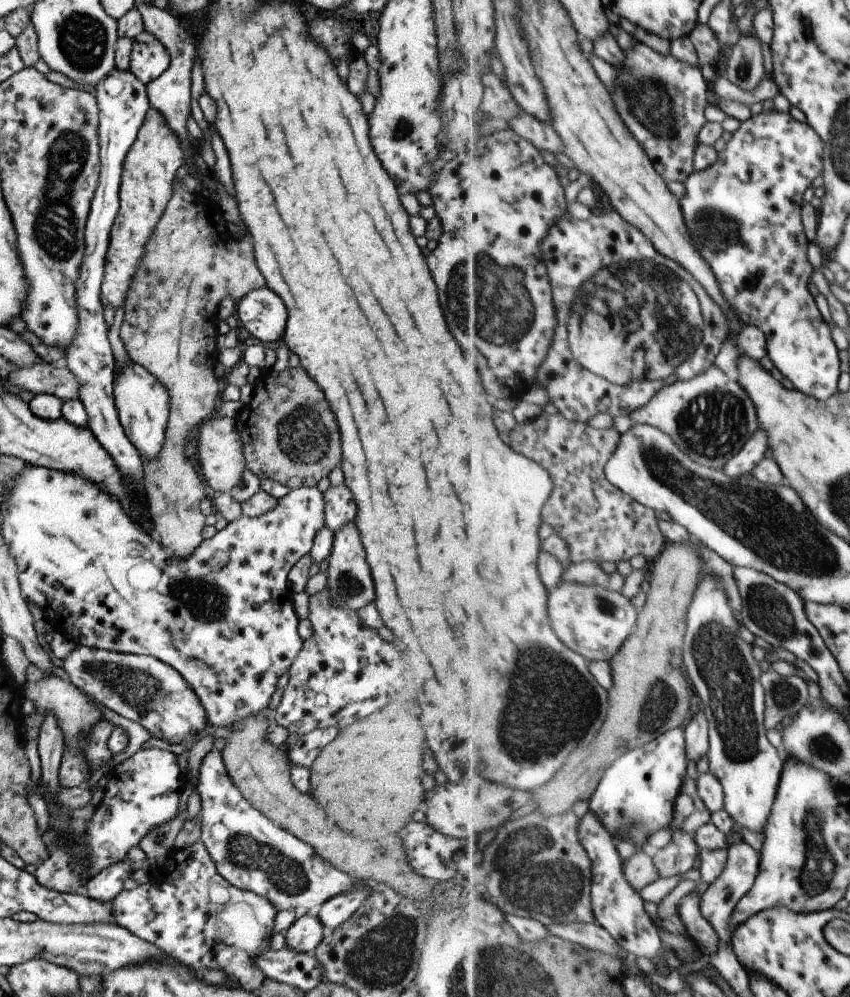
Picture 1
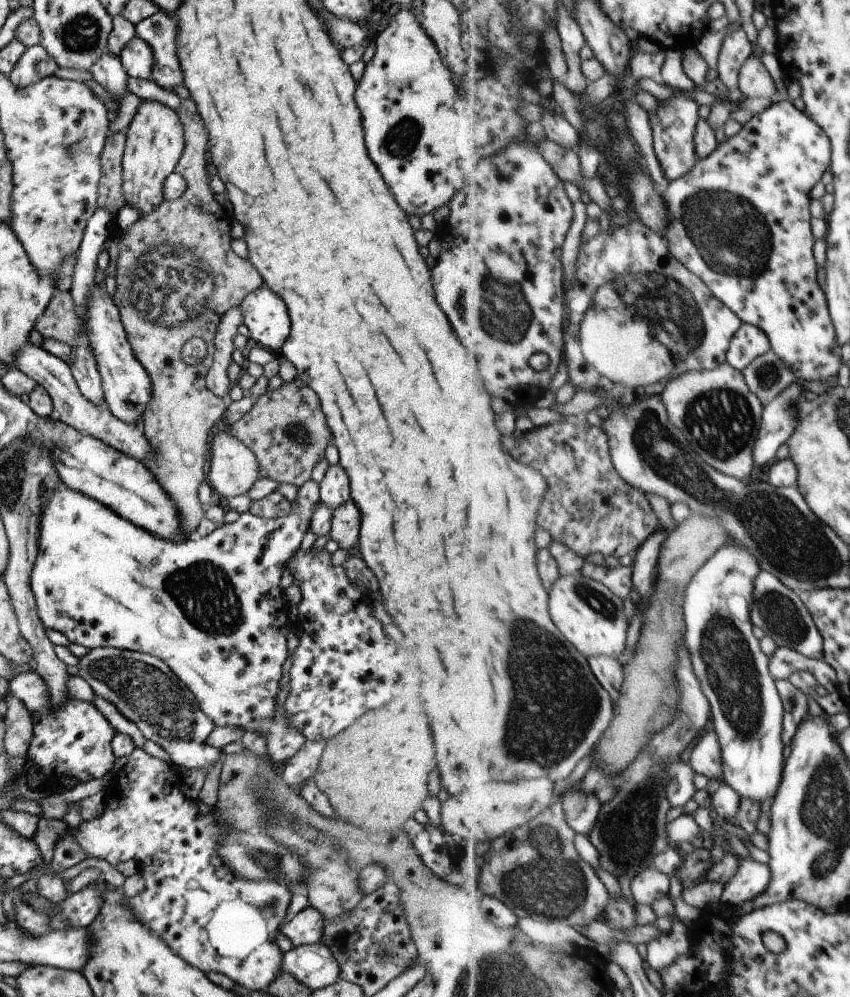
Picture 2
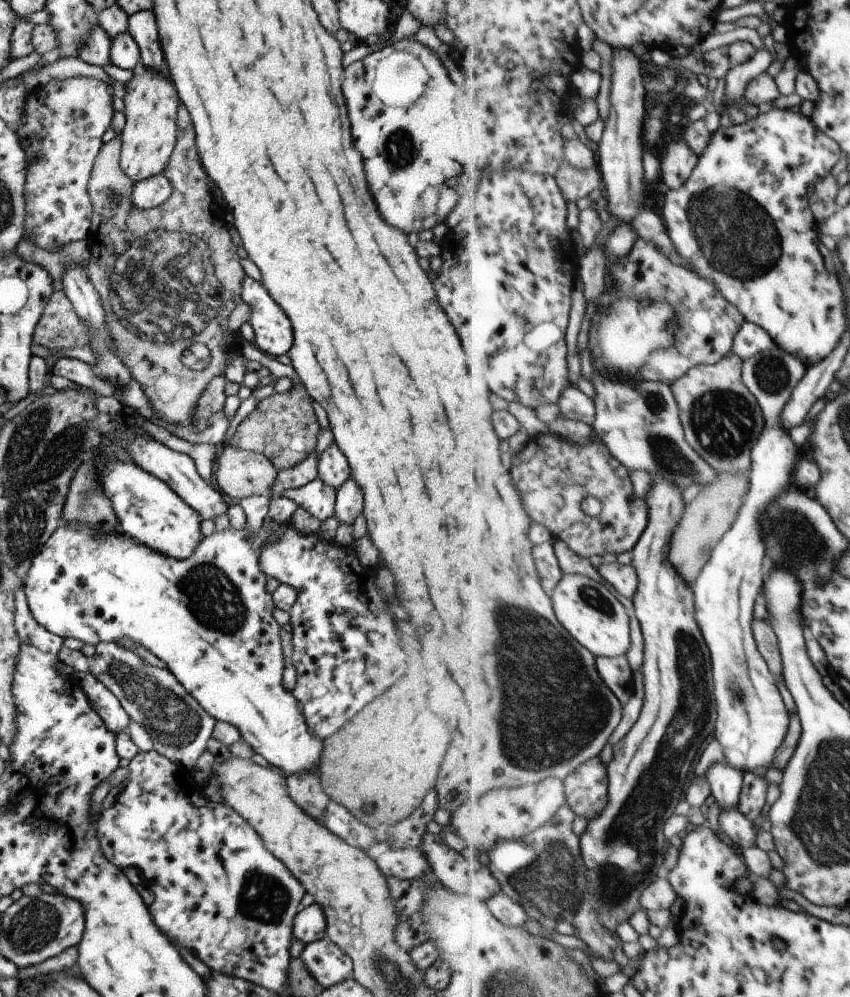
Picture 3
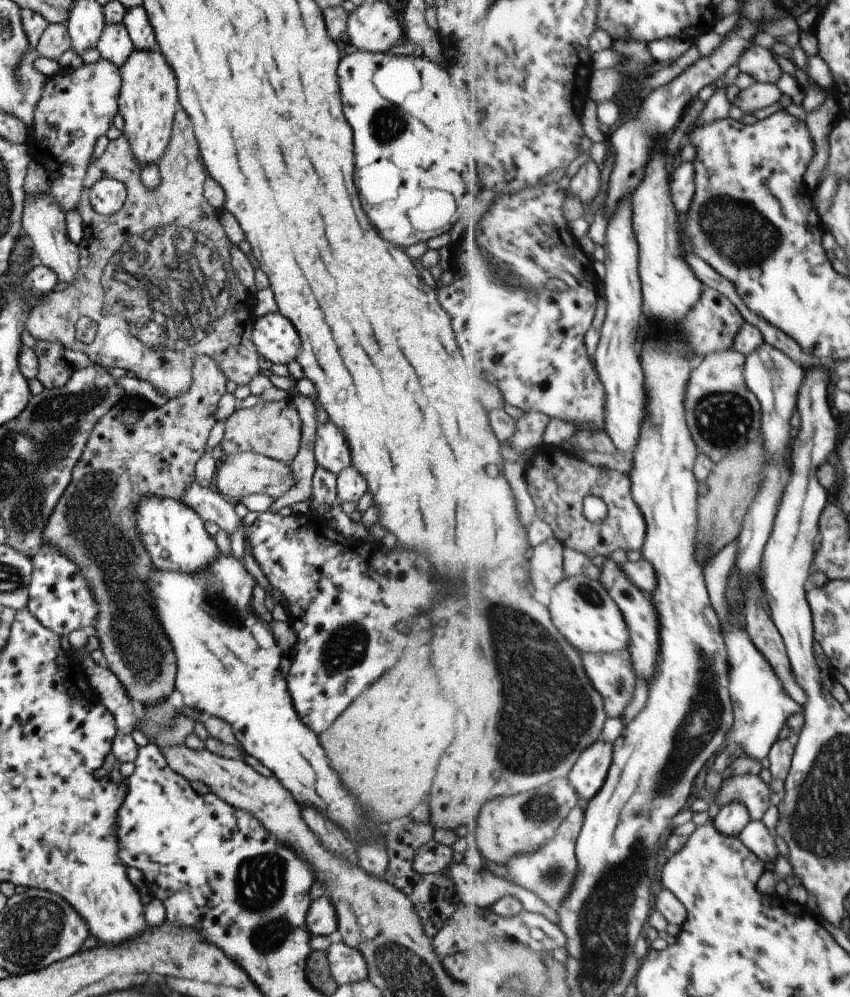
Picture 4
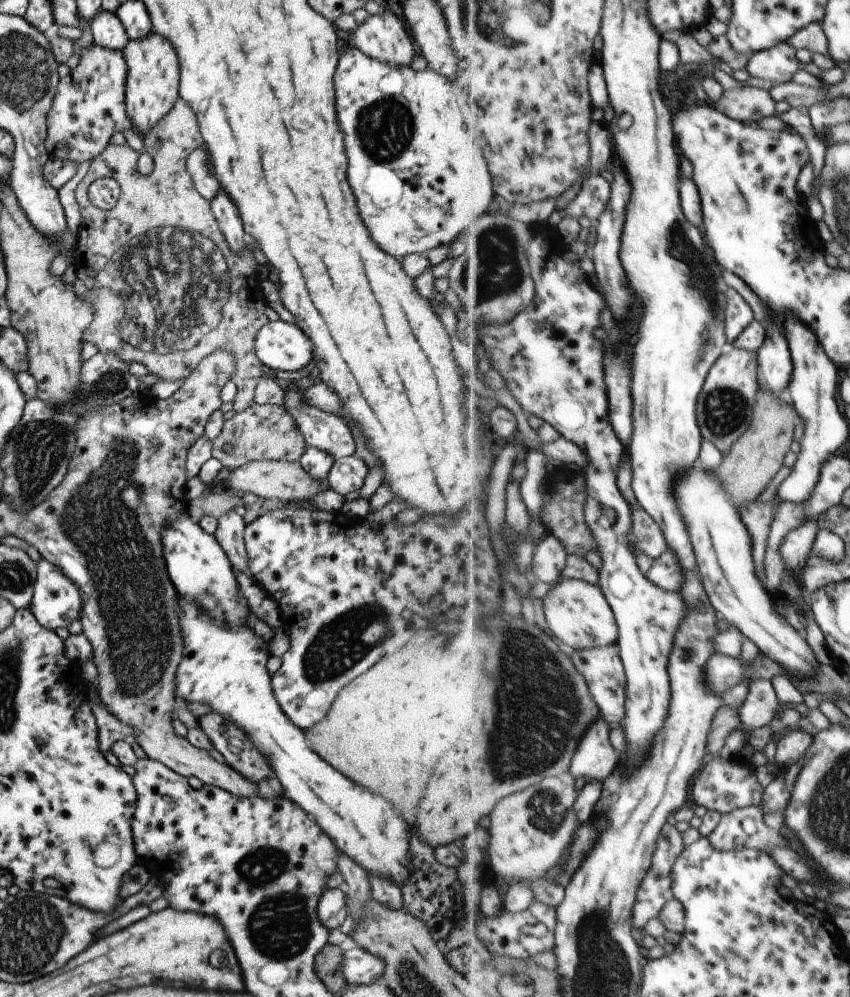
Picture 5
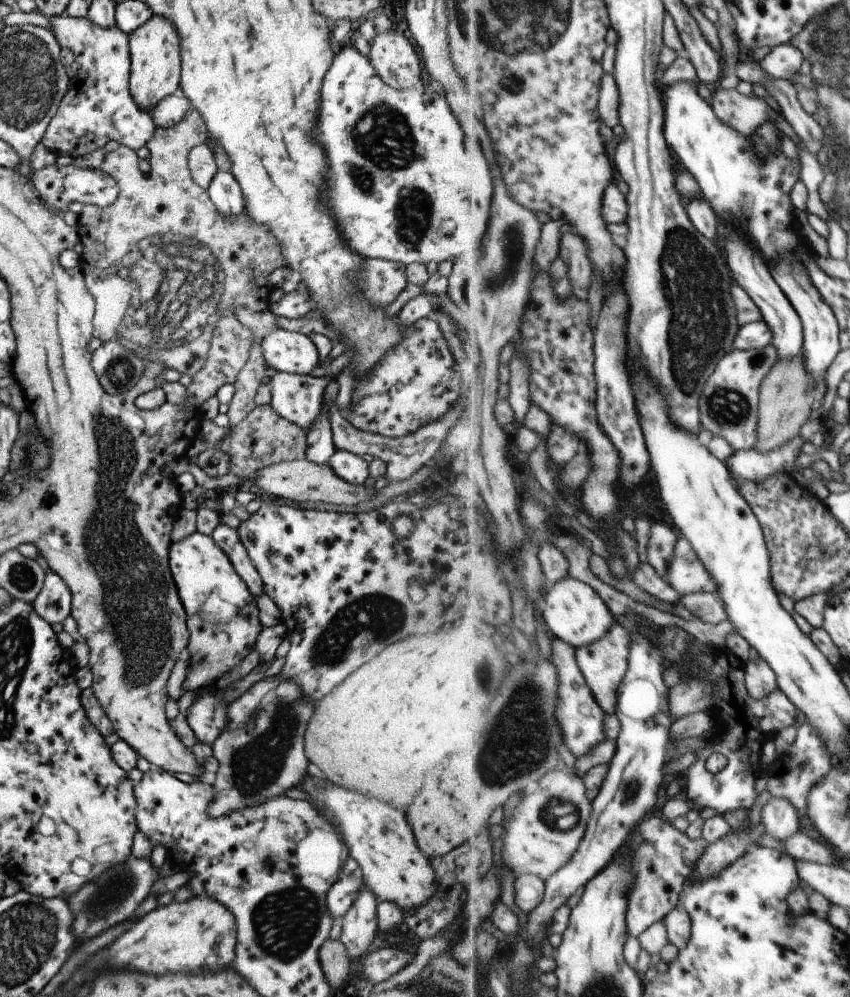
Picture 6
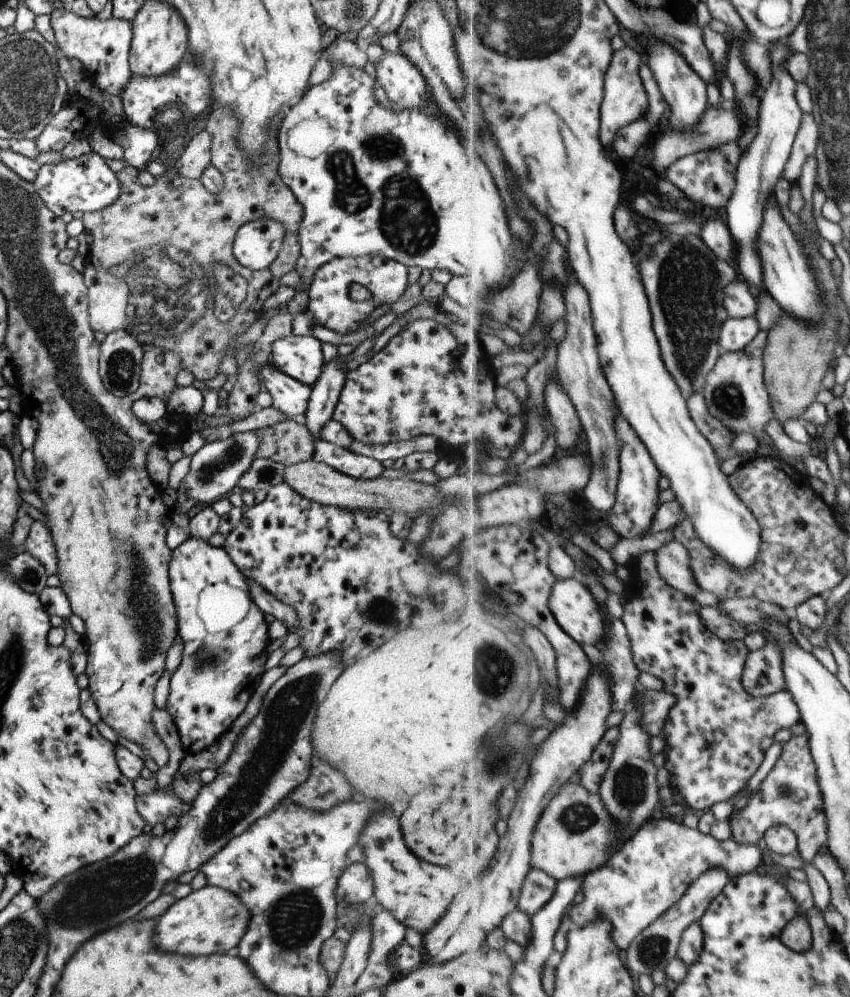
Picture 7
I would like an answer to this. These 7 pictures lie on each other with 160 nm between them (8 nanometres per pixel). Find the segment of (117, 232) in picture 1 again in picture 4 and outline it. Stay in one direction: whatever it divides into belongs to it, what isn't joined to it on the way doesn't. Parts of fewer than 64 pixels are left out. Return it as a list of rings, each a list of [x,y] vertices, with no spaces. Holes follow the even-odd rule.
[[[134,48],[118,69],[121,86],[117,104],[124,122],[122,133],[141,166],[156,164],[167,146],[173,115],[179,106],[174,72],[158,49],[140,51]]]

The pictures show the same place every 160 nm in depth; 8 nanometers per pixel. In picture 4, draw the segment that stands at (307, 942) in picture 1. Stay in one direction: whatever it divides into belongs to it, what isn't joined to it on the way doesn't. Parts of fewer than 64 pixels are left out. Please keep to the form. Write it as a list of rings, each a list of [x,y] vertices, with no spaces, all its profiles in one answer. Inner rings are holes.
[[[327,894],[311,900],[306,912],[306,929],[309,934],[327,936],[336,930],[336,926],[336,912]]]

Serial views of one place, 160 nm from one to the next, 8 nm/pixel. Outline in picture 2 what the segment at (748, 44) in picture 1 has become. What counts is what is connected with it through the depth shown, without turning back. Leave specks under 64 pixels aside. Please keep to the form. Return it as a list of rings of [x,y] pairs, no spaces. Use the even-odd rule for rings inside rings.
[[[752,55],[746,60],[741,69],[738,83],[742,94],[752,99],[771,98],[773,94],[777,94],[775,80],[771,78],[769,70],[763,66],[759,56]]]

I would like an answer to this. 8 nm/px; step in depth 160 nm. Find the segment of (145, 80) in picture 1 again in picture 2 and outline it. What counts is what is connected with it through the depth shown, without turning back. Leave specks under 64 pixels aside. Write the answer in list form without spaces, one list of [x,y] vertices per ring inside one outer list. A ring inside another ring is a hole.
[[[134,37],[121,51],[120,64],[128,77],[146,80],[151,75],[152,53],[149,46]]]

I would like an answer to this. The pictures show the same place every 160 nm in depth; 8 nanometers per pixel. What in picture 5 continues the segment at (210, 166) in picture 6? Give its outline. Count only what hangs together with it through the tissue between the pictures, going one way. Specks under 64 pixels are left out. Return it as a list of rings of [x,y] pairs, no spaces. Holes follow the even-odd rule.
[[[203,146],[193,149],[187,155],[185,168],[197,194],[208,201],[210,198],[213,198],[220,186],[212,175],[210,164],[208,163],[208,156],[205,154]]]

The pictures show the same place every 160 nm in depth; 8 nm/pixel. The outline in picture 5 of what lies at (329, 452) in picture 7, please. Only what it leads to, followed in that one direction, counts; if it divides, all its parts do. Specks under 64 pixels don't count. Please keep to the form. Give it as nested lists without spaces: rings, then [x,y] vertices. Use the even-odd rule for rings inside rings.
[[[355,455],[336,458],[326,474],[328,486],[331,490],[345,496],[353,490],[360,490],[367,474],[367,467]]]

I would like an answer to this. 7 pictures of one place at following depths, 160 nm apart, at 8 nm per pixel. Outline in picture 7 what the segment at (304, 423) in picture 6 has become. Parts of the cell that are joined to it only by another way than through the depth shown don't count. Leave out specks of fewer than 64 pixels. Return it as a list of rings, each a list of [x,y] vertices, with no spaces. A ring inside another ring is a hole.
[[[269,361],[258,368],[258,378],[261,387],[271,395],[272,407],[284,412],[288,418],[300,421],[306,410],[310,387],[293,380]]]

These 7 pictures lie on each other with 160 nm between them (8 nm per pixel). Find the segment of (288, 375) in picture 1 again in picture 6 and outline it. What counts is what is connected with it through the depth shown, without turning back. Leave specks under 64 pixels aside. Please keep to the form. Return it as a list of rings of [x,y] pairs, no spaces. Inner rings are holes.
[[[270,405],[255,406],[235,426],[230,425],[231,430],[227,436],[215,446],[229,458],[227,472],[243,479],[251,479],[254,473],[265,466],[272,466],[282,461],[299,461],[304,459],[307,449],[306,434],[297,428],[295,424],[278,416]]]

